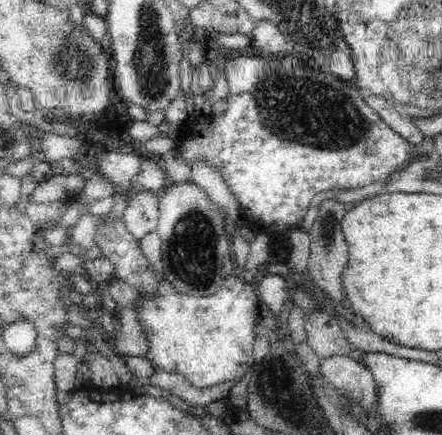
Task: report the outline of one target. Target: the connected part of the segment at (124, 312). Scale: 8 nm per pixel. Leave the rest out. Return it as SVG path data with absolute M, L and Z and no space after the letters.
M131 308L116 309L115 316L120 319L120 326L112 343L112 350L116 355L137 357L147 353L149 351L147 336L137 318L137 312Z

